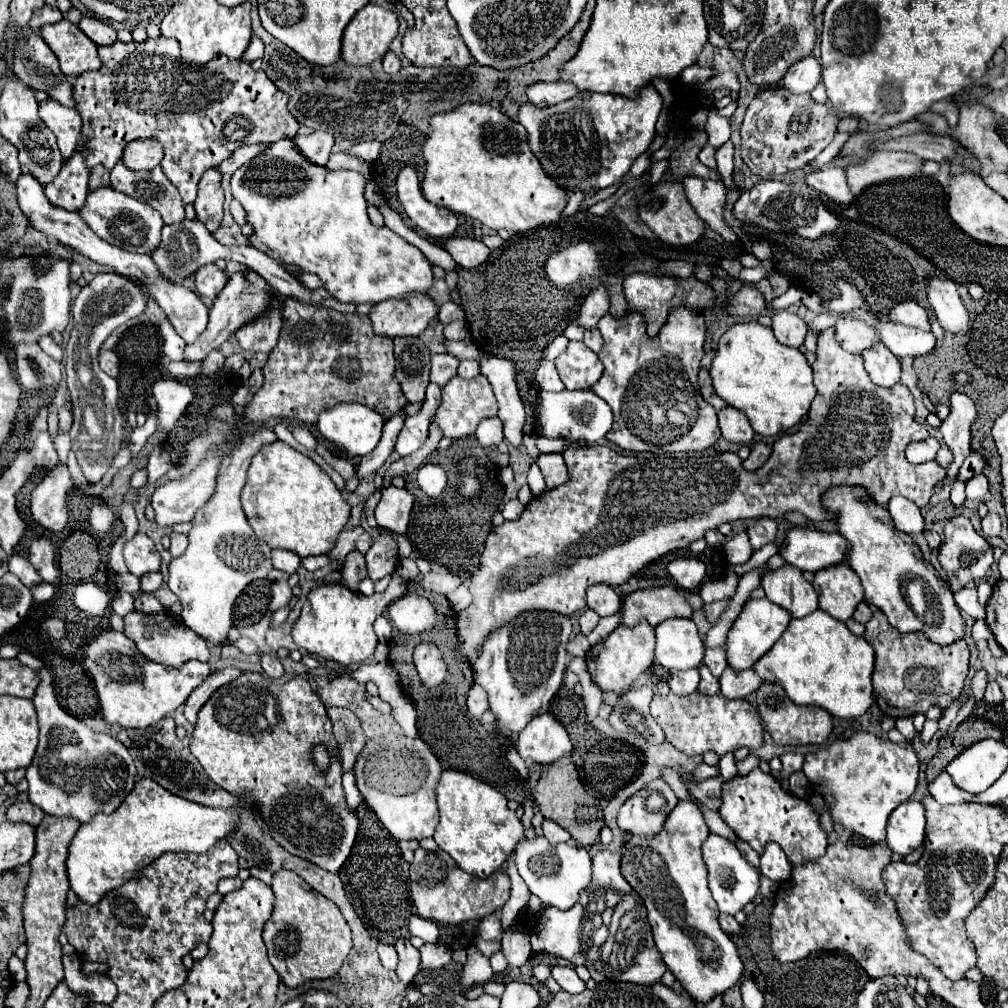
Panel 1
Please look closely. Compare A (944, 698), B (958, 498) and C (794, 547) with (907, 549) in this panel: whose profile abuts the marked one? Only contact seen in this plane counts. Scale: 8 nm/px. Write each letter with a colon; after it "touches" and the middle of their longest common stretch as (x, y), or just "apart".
A: touches (913, 632)
B: apart
C: touches (847, 541)

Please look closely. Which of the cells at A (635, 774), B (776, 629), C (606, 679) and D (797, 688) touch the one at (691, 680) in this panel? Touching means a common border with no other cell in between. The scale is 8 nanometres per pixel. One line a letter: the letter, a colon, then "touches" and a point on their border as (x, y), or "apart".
A: apart
B: apart
C: apart
D: apart

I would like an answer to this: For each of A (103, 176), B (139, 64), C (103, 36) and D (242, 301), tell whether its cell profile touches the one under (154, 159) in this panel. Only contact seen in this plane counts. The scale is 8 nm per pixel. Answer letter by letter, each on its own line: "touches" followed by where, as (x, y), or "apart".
A: apart
B: touches (146, 138)
C: apart
D: apart

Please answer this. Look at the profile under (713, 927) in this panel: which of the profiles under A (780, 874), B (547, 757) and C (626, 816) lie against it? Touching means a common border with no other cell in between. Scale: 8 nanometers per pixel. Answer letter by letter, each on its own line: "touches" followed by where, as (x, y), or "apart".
A: apart
B: apart
C: touches (660, 831)

